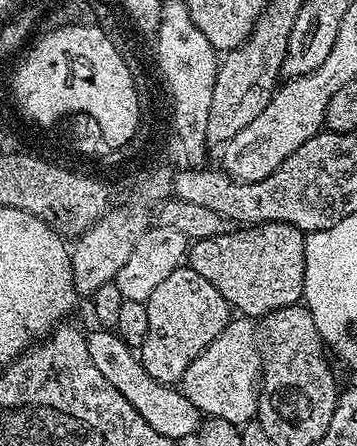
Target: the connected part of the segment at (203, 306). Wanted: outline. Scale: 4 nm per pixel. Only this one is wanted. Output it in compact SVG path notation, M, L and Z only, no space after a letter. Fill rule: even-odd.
M180 267L166 276L146 302L149 332L145 334L145 343L137 356L153 379L163 385L178 386L185 371L189 371L189 363L193 363L193 359L197 359L197 355L225 331L233 319L232 307L209 279L201 279L201 275L190 267Z

